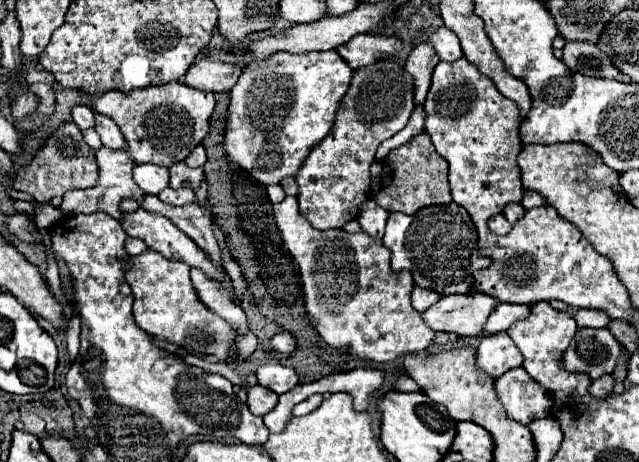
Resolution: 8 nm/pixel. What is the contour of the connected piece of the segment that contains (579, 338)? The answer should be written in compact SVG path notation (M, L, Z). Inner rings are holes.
M579 329L565 353L565 369L589 373L591 379L613 373L621 353L619 341L605 329Z

